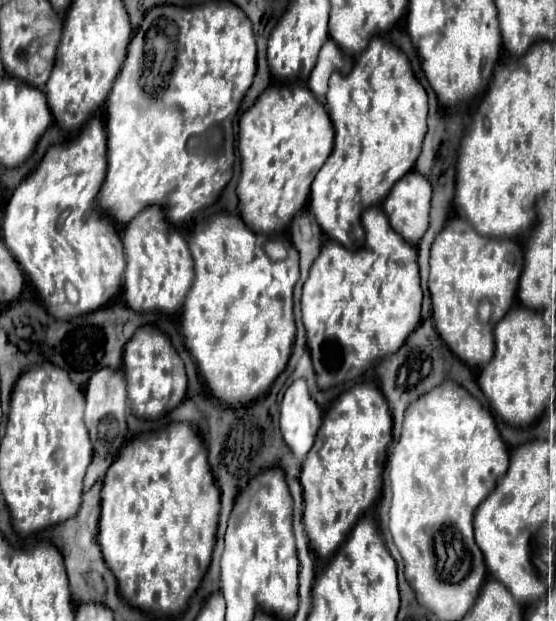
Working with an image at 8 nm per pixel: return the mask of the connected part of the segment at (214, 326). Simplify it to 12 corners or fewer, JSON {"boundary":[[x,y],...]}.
{"boundary":[[238,214],[194,228],[181,333],[210,394],[286,370],[298,252]]}

